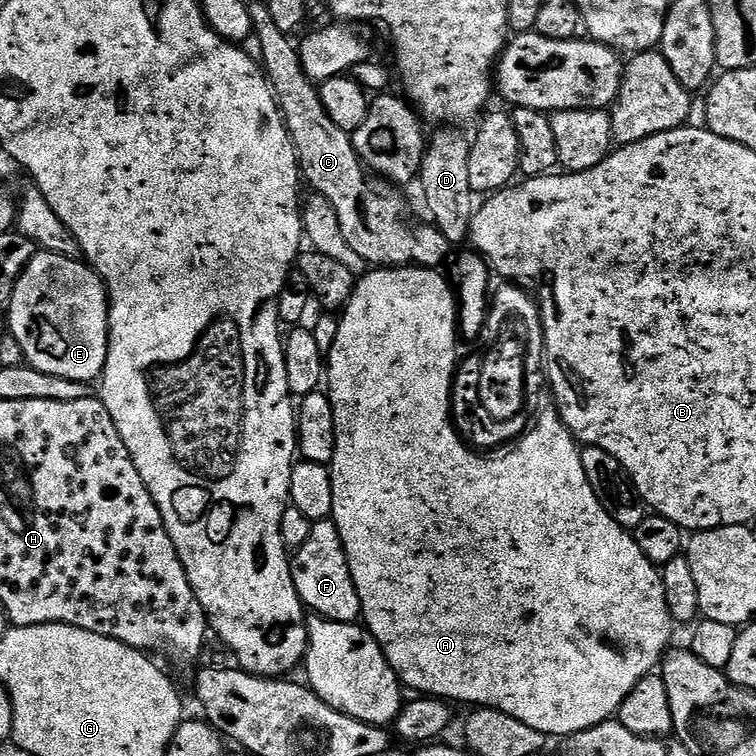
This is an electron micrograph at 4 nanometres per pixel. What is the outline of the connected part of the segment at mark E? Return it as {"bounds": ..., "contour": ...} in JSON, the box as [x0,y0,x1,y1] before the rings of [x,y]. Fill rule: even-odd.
{"bounds":[6,251,108,382],"contour":[[[37,251],[36,256],[16,280],[12,299],[6,305],[8,311],[7,331],[18,338],[27,366],[42,374],[74,382],[96,382],[104,375],[108,353],[108,289],[104,281],[92,271],[83,259],[74,260],[58,253]]]}

